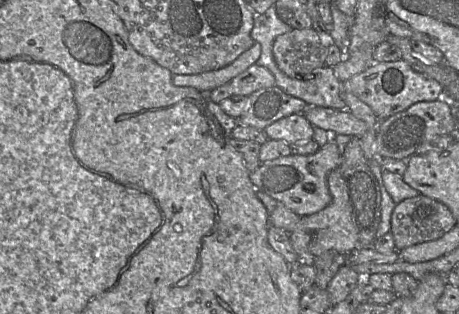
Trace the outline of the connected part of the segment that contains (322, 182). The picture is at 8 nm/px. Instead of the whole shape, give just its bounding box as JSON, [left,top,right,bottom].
[250,142,343,216]

